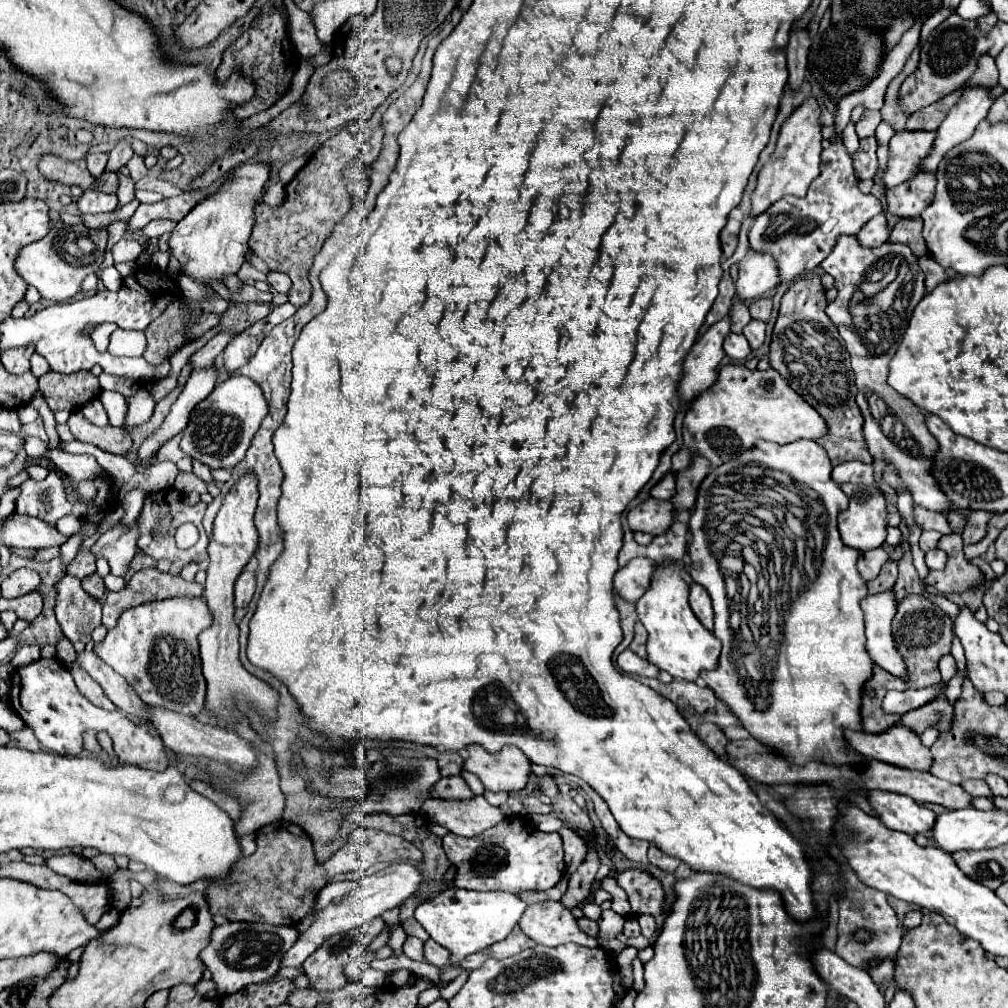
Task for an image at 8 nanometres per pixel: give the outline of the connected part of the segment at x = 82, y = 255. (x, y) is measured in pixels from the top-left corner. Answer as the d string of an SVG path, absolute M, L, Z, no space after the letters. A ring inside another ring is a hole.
M57 223L43 241L31 243L23 247L17 259L17 271L23 275L23 279L37 287L43 299L49 301L67 301L75 297L81 291L81 283L89 273L95 273L101 269L105 247L107 247L107 229L89 229L85 225L75 225L75 227L65 227ZM81 241L87 241L87 251L79 245Z

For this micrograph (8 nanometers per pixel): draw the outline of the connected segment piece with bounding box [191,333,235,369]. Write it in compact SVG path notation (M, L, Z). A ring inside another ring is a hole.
M219 333L217 337L213 337L205 347L201 347L201 349L191 357L193 369L213 365L215 359L217 359L217 355L229 345L229 341L231 341L233 337L235 337L235 335L231 335L231 333Z

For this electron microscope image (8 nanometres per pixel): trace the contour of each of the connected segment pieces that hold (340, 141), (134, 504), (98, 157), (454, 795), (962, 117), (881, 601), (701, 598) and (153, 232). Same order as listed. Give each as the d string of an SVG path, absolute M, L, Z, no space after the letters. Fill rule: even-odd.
M377 127L373 131L359 131L357 135L353 135L353 129L341 129L337 135L333 135L331 139L327 139L321 149L307 161L307 165L295 175L295 179L286 185L286 199L283 205L279 207L269 207L265 211L265 203L257 203L255 205L255 227L249 239L249 247L253 251L253 255L257 255L259 259L263 259L269 269L275 271L283 271L291 277L293 287L289 291L289 301L295 307L303 307L309 299L311 299L311 283L307 279L307 273L313 265L313 257L321 251L325 239L331 235L333 227L339 223L337 215L345 215L353 203L347 203L347 191L345 191L345 179L343 179L343 171L349 163L361 159L363 155L371 155L373 161L379 157L383 149L383 129Z
M131 491L131 493L127 493L125 499L121 501L123 507L125 507L125 519L121 523L131 525L135 521L135 515L139 515L141 509L143 509L143 501L145 501L143 491Z
M91 153L87 155L87 171L91 171L93 177L101 177L105 171L107 153Z
M461 775L455 777L441 777L431 787L431 799L471 799L473 793L469 785L463 781Z
M975 85L975 87L967 87L963 91L959 101L951 107L949 115L937 129L935 151L931 151L931 159L927 159L927 163L923 163L923 171L933 173L935 167L939 165L939 159L951 147L955 147L957 143L961 143L963 139L969 139L973 135L975 127L979 125L981 119L985 119L989 115L989 109L997 99L997 97L989 95L989 89L991 87Z
M893 591L869 595L863 601L863 613L865 613L867 651L871 659L887 673L907 681L907 663L897 651L895 639L891 633L891 621L895 617Z
M697 583L689 585L689 607L693 609L695 617L707 627L713 627L713 607L711 607L711 599L707 595L707 591L703 591L703 587L699 587Z
M151 221L149 225L145 225L141 231L145 235L145 239L151 239L151 237L161 237L163 233L171 233L173 227L176 226L176 223L173 221Z

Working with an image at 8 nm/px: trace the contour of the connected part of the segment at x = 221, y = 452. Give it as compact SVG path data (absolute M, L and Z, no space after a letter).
M231 375L225 381L217 383L213 393L203 399L189 415L189 423L181 433L181 451L191 459L205 463L209 469L227 469L235 467L245 459L245 453L251 445L253 435L261 427L261 421L269 413L267 401L261 387L243 375Z

